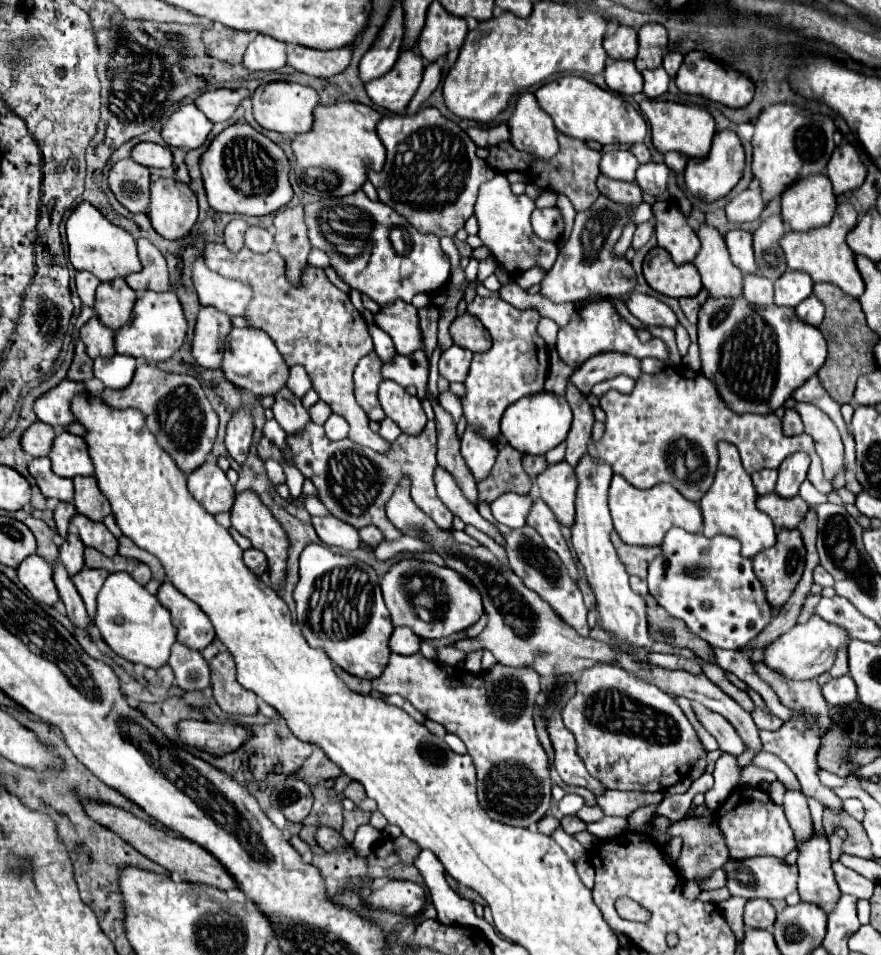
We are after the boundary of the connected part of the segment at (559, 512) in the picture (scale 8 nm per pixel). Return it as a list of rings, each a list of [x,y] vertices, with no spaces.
[[[566,462],[548,466],[538,476],[538,488],[542,500],[550,506],[562,526],[574,524],[574,496],[576,496],[576,474]]]

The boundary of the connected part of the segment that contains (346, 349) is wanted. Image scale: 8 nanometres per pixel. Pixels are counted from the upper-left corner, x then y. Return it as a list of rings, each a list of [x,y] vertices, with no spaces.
[[[210,242],[204,248],[204,262],[220,276],[242,280],[252,286],[252,300],[246,306],[246,314],[242,314],[248,326],[266,330],[290,368],[296,364],[306,368],[308,376],[312,378],[312,388],[320,394],[320,400],[324,400],[334,414],[340,414],[350,424],[348,438],[360,446],[372,448],[374,452],[388,452],[390,442],[370,430],[370,420],[354,398],[352,372],[360,358],[372,352],[372,338],[364,318],[352,306],[350,296],[338,290],[326,278],[322,268],[314,266],[306,266],[300,286],[290,284],[286,280],[286,264],[278,250],[256,254],[244,246],[234,254],[224,244]]]

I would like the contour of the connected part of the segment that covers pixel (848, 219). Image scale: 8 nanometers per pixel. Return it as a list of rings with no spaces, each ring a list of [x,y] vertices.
[[[850,202],[838,204],[834,218],[828,226],[814,228],[810,232],[786,232],[780,240],[780,246],[786,254],[786,262],[790,270],[800,270],[812,276],[814,282],[830,282],[840,286],[848,296],[860,298],[864,292],[864,280],[854,264],[854,252],[846,246],[846,234],[856,226],[858,212]]]

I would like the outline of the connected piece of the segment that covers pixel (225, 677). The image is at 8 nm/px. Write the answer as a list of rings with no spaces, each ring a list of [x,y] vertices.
[[[230,652],[216,654],[208,664],[212,672],[212,690],[218,706],[228,714],[256,714],[256,696],[254,692],[240,688]]]

